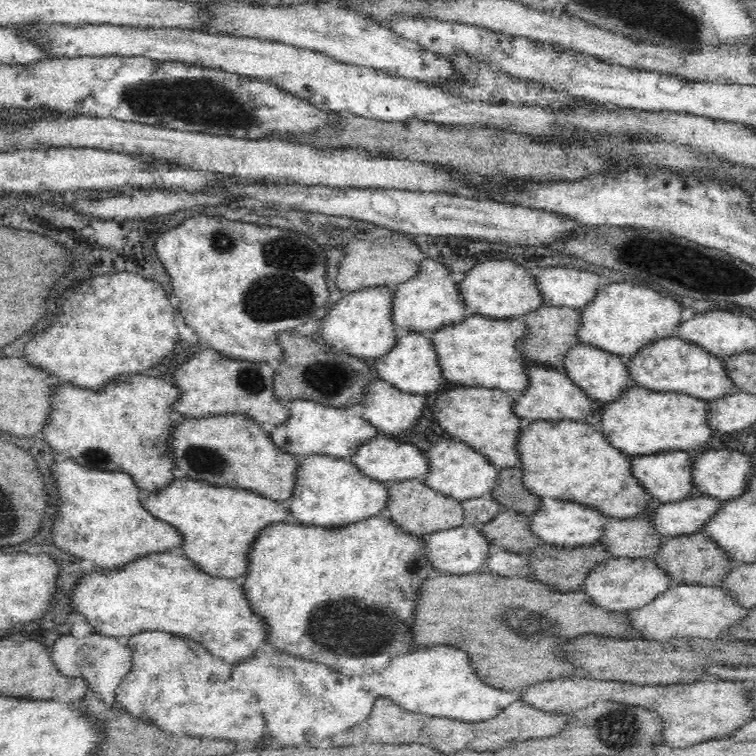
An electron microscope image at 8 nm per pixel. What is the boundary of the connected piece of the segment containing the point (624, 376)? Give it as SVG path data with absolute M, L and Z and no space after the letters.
M578 344L574 346L562 360L561 365L564 367L565 376L572 384L580 387L586 396L591 400L599 400L605 404L612 402L618 398L620 394L629 388L628 387L628 367L622 359L614 354L605 353L602 350L596 349L591 345Z

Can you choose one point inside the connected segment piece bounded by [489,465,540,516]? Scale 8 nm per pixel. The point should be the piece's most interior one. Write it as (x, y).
(507, 490)

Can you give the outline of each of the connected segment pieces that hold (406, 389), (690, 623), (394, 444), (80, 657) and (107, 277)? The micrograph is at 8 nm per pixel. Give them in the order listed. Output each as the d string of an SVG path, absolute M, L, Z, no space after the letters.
M420 332L398 333L397 341L392 348L386 354L375 358L374 370L378 372L380 379L388 382L393 388L400 389L402 393L426 396L426 394L438 392L445 378L440 373L436 350L433 349L430 340Z
M682 583L669 587L658 594L648 606L632 610L628 616L632 626L638 630L641 638L666 642L672 638L719 638L727 635L728 628L734 622L740 622L748 614L724 592L722 586L700 586L695 583Z
M378 434L361 443L351 459L352 465L356 466L364 476L385 484L403 479L422 479L424 472L428 470L428 461L425 460L423 451L412 444L400 443L396 438L389 438L383 434Z
M96 633L83 638L74 638L73 635L58 637L52 646L52 660L65 677L83 678L88 683L89 690L98 692L107 705L114 704L120 683L132 666L132 654L128 654L128 645L120 644L118 638Z
M98 274L86 282L76 282L76 288L62 292L58 300L58 320L44 332L36 334L26 344L26 358L52 376L60 376L76 386L88 386L96 390L106 382L112 382L116 374L136 374L157 366L177 346L178 329L174 318L178 309L172 308L168 295L159 280L148 280L138 274Z

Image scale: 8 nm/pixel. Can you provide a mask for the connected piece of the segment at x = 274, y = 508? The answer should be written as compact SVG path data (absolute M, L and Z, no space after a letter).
M174 478L168 486L159 491L141 493L141 503L153 517L172 525L180 533L182 550L186 558L196 564L202 572L218 578L236 578L245 574L244 554L248 554L248 546L252 546L252 538L256 538L256 530L262 530L274 522L288 522L288 500L275 501L252 494L248 490L240 490L230 486L214 486L198 479Z

